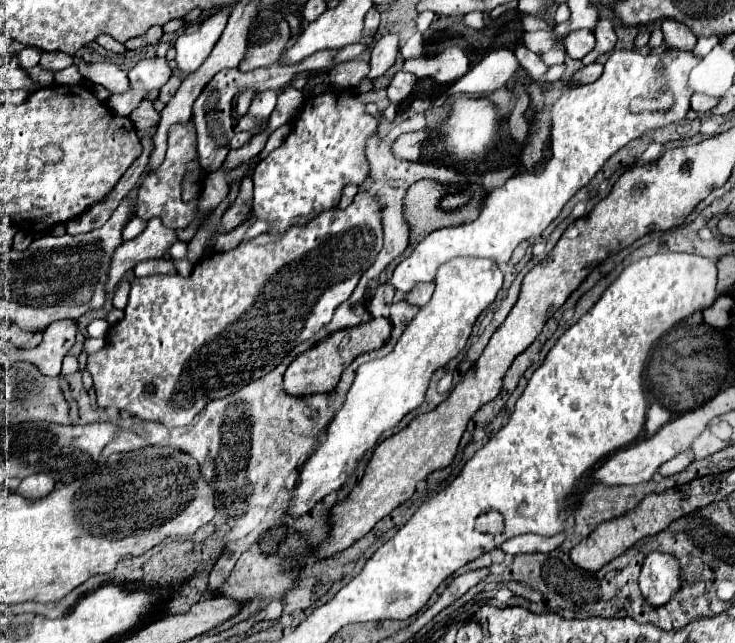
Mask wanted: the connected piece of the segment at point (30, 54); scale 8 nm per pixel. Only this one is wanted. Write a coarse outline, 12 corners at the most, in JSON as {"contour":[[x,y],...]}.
{"contour":[[27,47],[17,55],[19,67],[29,71],[39,63],[41,51]]}

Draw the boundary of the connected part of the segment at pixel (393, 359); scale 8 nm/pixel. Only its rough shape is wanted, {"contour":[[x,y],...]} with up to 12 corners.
{"contour":[[459,257],[387,357],[357,369],[287,515],[339,491],[423,403],[503,273]]}

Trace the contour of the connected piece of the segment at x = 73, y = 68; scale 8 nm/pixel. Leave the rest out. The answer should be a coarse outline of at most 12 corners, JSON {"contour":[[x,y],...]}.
{"contour":[[69,65],[55,75],[57,85],[83,83],[77,65]]}

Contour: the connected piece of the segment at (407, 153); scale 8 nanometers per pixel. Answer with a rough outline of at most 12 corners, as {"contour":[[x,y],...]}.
{"contour":[[427,129],[401,135],[393,143],[397,159],[417,161]]}

